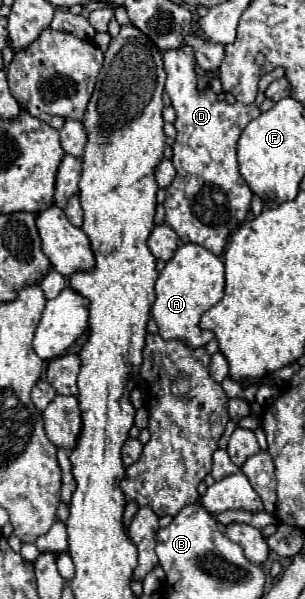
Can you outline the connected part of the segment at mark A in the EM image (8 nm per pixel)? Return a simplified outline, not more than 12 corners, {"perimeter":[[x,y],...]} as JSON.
{"perimeter":[[182,244],[156,280],[164,340],[206,346],[200,318],[224,296],[224,264]]}

